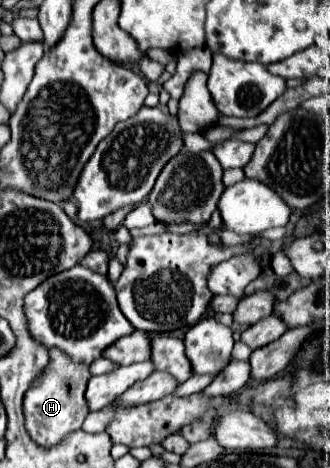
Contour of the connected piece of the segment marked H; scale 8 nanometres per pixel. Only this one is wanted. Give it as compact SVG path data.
M51 350L51 364L45 374L41 374L29 392L25 394L23 410L25 410L25 428L29 436L41 444L41 446L53 446L59 440L63 440L69 432L81 430L81 424L87 416L87 404L85 404L85 386L91 376L87 364L75 364L59 350Z

